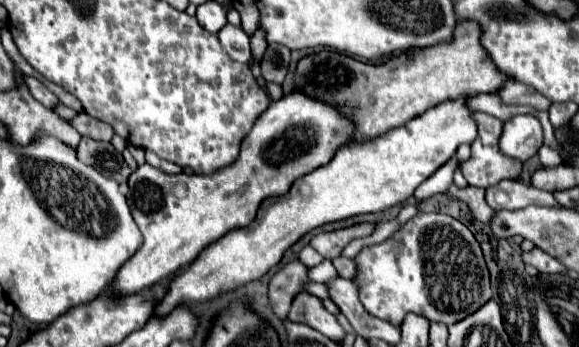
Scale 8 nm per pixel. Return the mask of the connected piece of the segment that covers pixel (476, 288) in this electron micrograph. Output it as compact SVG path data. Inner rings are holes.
M420 213L412 217L384 243L364 247L356 255L356 263L360 269L356 283L360 285L362 305L368 313L396 325L402 323L406 313L418 313L428 317L430 321L442 321L446 325L452 325L478 311L492 297L490 275L486 271L486 261L478 241L466 225L444 213Z

